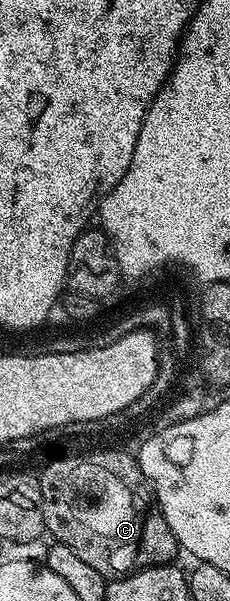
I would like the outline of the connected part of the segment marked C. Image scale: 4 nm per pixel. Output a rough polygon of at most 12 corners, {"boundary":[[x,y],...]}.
{"boundary":[[137,457],[39,473],[47,535],[105,578],[175,561]]}

